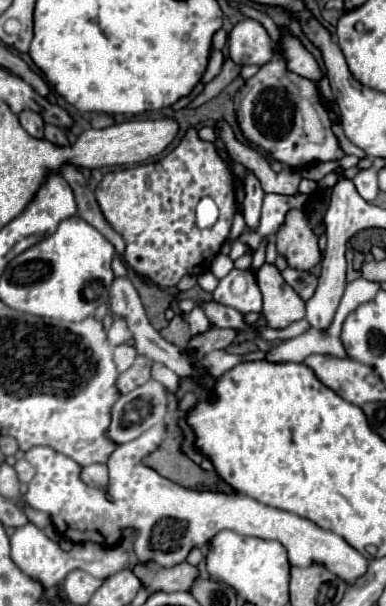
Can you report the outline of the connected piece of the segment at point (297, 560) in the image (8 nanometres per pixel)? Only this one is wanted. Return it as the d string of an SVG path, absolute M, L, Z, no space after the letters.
M157 424L137 440L117 446L107 460L109 482L105 490L85 486L80 479L82 467L70 458L63 459L53 448L31 448L25 454L25 460L35 466L37 474L29 482L29 490L17 500L17 506L47 512L53 518L57 532L75 544L89 540L103 546L113 546L123 540L125 528L133 528L137 532L133 550L141 564L173 568L185 562L193 548L203 548L207 542L211 542L217 532L233 530L243 536L277 540L287 548L291 566L311 566L317 562L327 566L347 584L355 582L367 572L367 558L363 554L353 550L339 534L323 530L311 520L265 506L241 494L195 492L147 468L141 458L159 446L163 434L165 426Z

